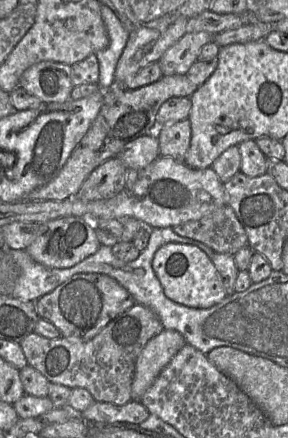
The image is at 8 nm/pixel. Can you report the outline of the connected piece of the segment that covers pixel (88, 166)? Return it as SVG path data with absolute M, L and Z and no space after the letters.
M186 74L162 76L158 81L138 89L104 90L101 110L86 135L74 149L58 175L49 183L26 196L26 201L63 201L75 197L89 175L105 161L118 157L128 144L156 133L156 116L161 105L170 98L190 97L198 87Z

